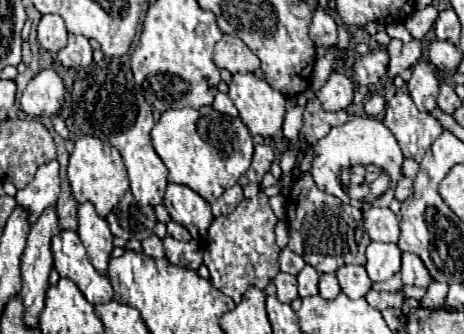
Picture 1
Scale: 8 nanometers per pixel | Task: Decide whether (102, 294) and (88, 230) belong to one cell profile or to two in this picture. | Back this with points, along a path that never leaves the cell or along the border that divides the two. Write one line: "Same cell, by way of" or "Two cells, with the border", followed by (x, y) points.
Two cells, with the border (76, 231), (81, 238), (81, 243), (85, 246), (87, 257), (93, 264), (93, 267), (99, 273), (106, 275)

